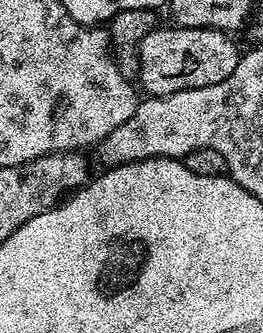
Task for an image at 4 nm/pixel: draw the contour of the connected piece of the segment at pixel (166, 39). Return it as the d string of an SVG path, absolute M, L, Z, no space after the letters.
M174 25L156 26L141 41L139 46L139 78L138 86L147 90L146 94L151 97L172 95L189 89L197 89L205 85L217 85L217 81L225 81L233 69L237 69L241 58L241 50L234 43L232 36L225 31L213 29L193 29L192 27L177 27Z

